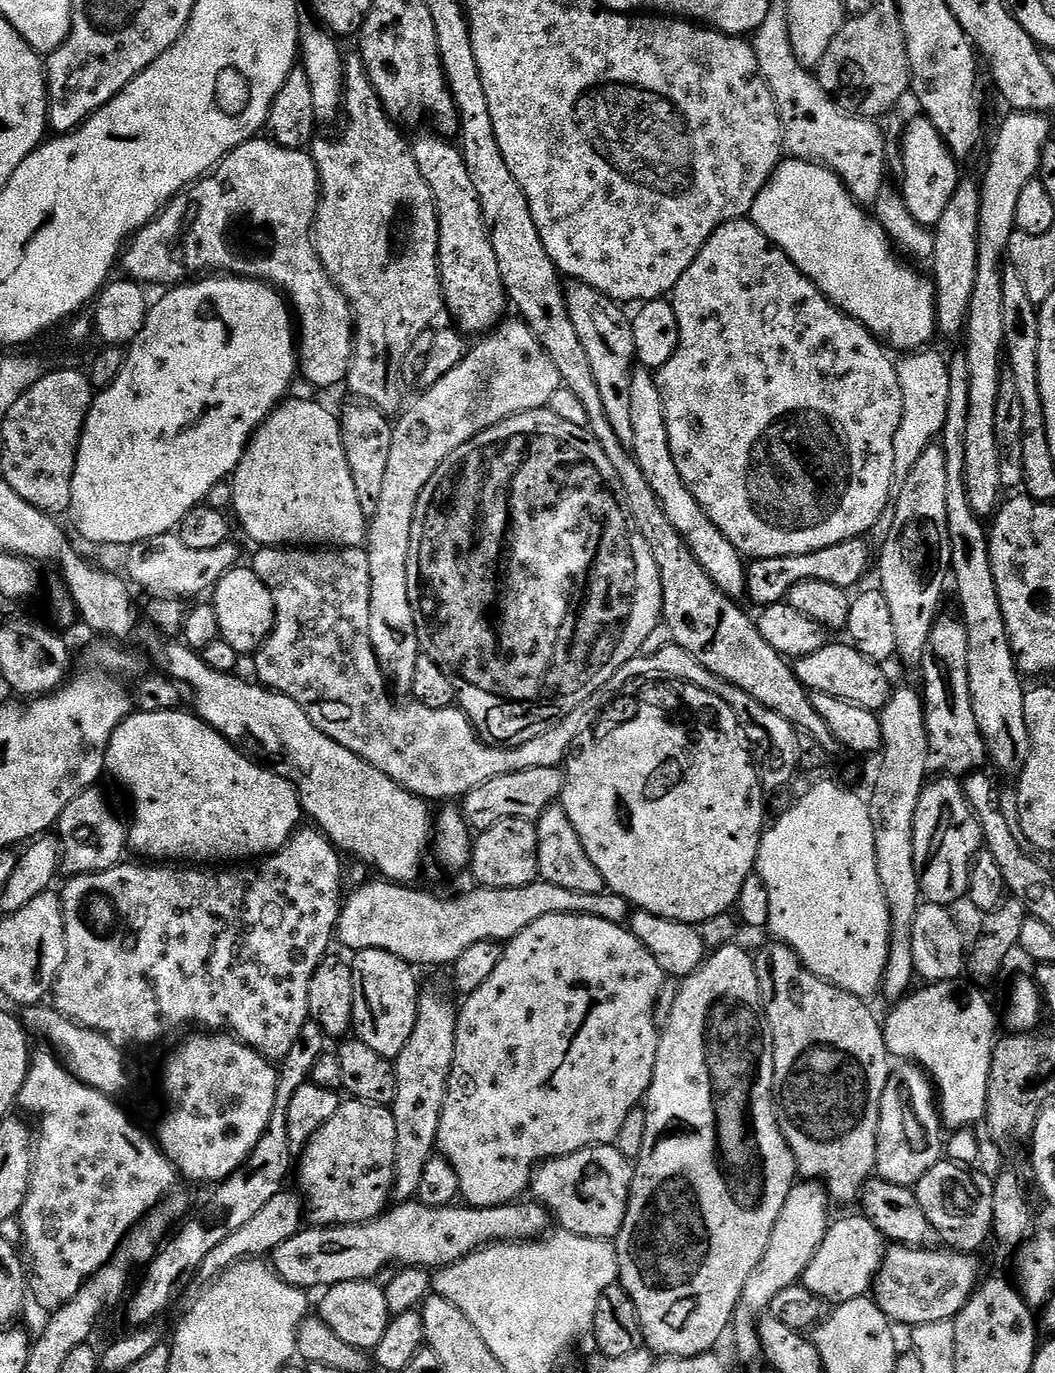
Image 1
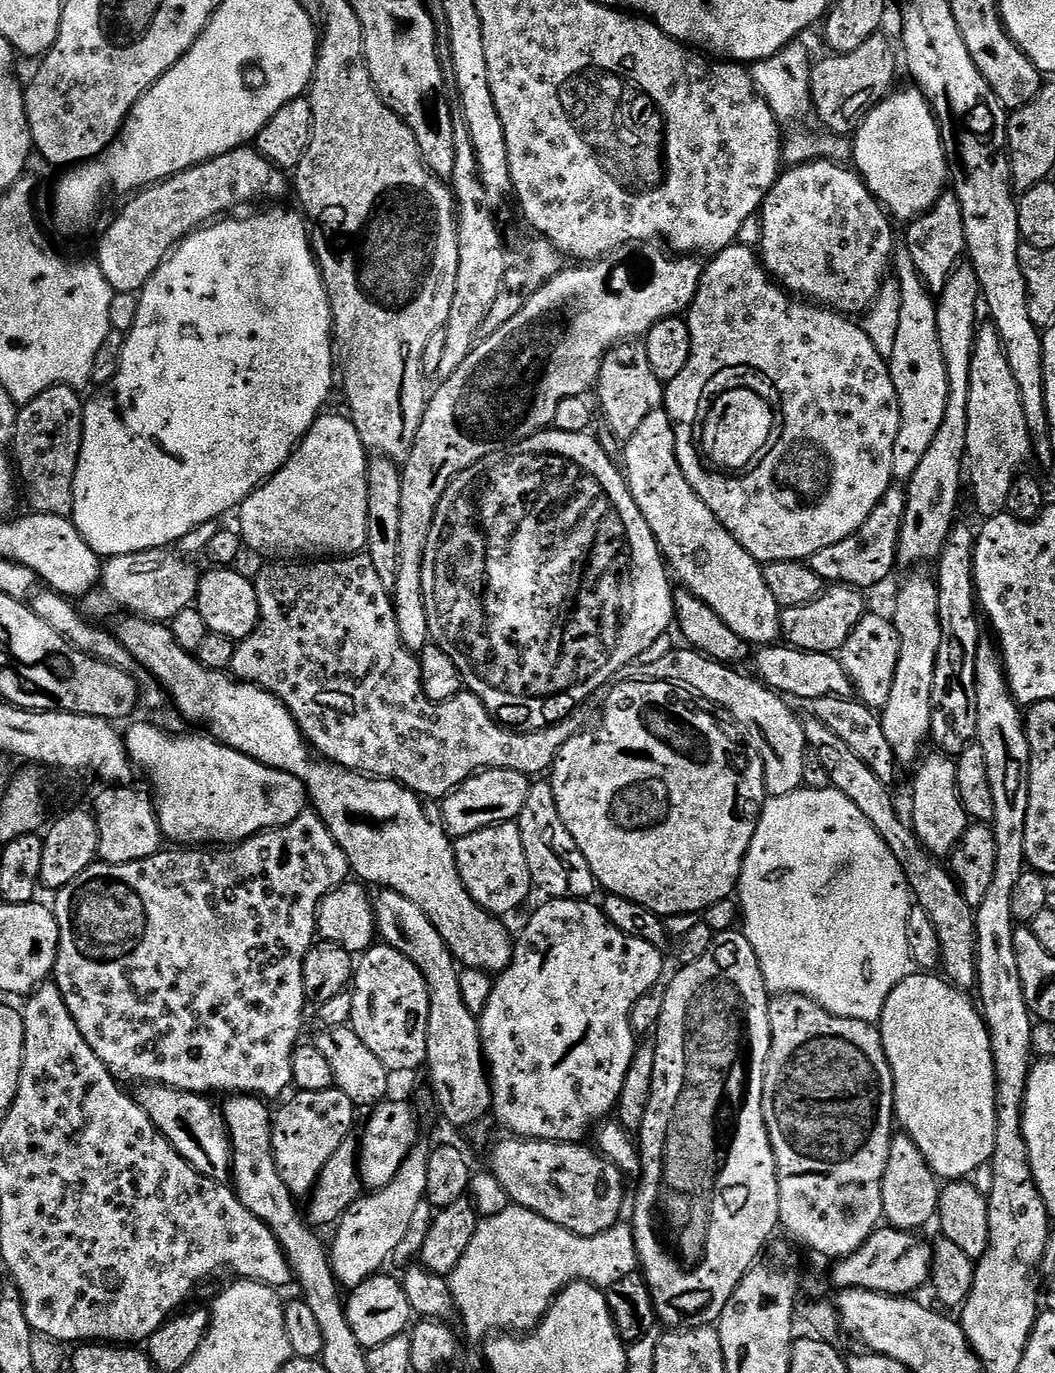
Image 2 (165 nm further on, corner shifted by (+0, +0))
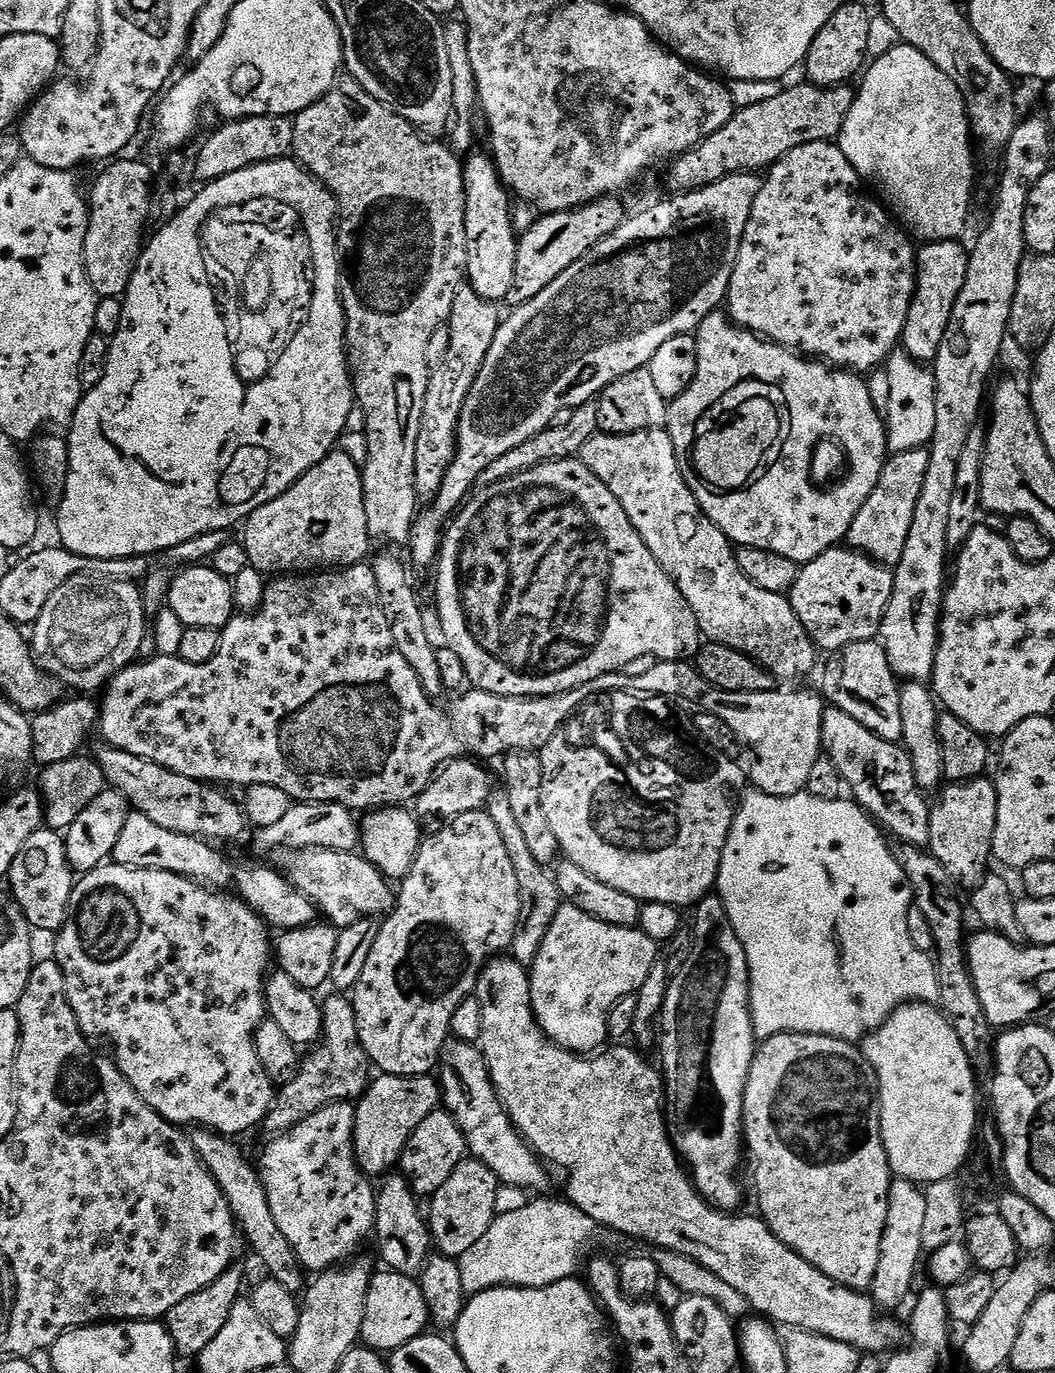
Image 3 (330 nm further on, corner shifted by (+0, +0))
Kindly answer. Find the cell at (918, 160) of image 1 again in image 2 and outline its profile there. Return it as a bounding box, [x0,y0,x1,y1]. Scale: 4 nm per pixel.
[906,191,966,294]

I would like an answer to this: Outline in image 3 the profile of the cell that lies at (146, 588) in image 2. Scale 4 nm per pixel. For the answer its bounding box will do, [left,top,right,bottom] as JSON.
[30,574,146,694]

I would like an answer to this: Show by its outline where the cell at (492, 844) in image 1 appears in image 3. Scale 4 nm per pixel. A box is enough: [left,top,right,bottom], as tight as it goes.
[350,810,520,1076]

